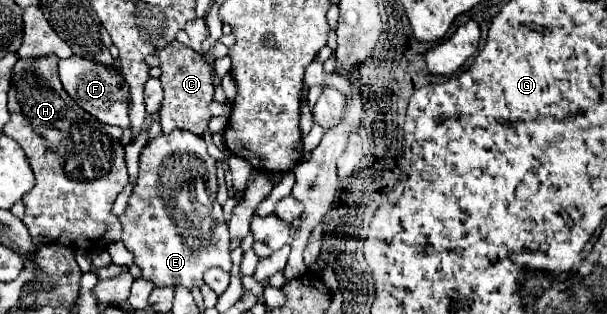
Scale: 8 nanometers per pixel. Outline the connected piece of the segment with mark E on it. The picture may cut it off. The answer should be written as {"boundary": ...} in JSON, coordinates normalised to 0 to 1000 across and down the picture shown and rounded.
{"boundary":[[[290,411],[267,424],[241,455],[231,494],[231,557],[224,596],[211,634],[208,672],[198,685],[201,774],[221,806],[221,838],[234,857],[234,882],[250,895],[257,914],[320,914],[336,908],[336,863],[362,850],[372,869],[382,863],[379,825],[379,748],[376,717],[366,691],[366,659],[356,640],[356,513],[339,481],[339,449],[313,417]]]}

